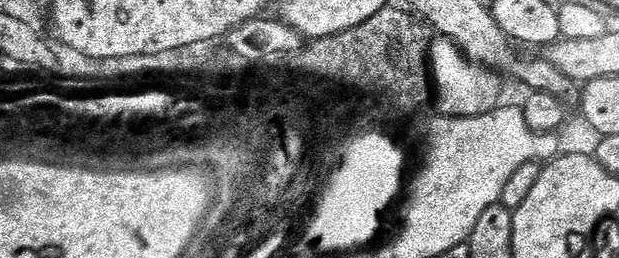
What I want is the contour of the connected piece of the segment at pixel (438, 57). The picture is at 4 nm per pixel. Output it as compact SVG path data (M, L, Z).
M447 38L433 39L426 57L430 80L436 83L436 104L442 116L481 116L501 103L501 77L492 69L468 59L459 46Z

